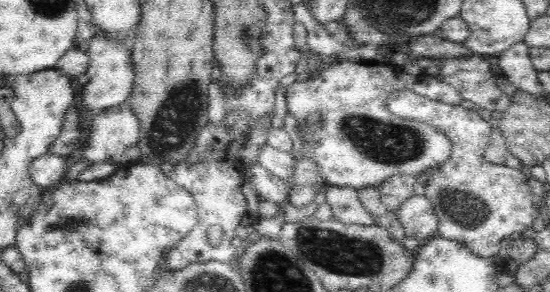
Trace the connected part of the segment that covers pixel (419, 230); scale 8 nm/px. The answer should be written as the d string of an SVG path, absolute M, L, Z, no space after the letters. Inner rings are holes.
M424 194L408 197L394 214L404 230L405 237L424 243L436 236L438 218Z

